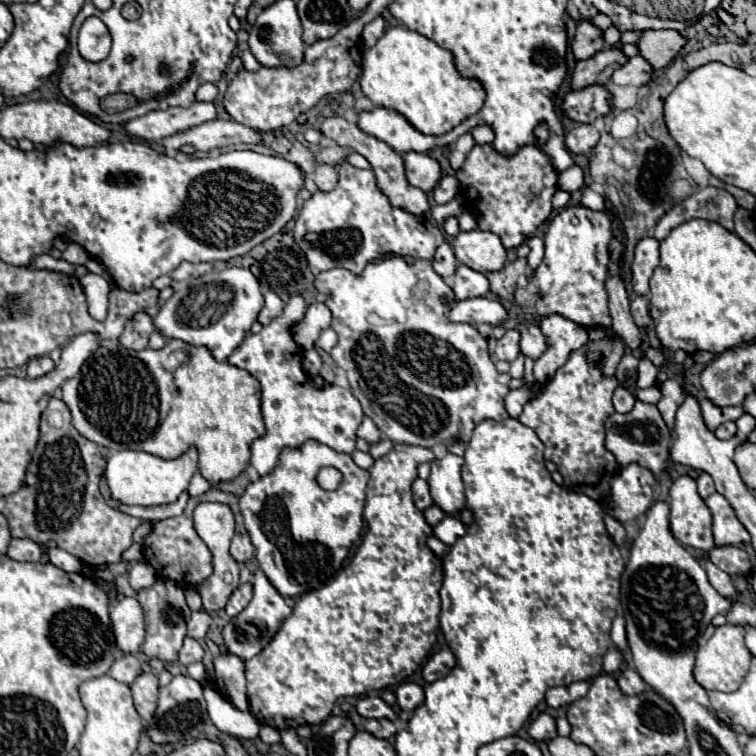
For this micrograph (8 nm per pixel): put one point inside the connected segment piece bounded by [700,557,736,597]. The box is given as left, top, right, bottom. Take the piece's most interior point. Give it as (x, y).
(721, 581)

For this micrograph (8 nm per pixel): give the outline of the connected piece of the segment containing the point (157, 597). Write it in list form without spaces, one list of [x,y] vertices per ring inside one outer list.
[[[158,579],[152,587],[138,591],[138,601],[146,613],[146,641],[142,645],[144,655],[156,657],[164,663],[176,661],[182,641],[186,637],[186,621],[190,619],[190,609],[186,605],[182,587],[170,579],[168,585],[164,579]]]

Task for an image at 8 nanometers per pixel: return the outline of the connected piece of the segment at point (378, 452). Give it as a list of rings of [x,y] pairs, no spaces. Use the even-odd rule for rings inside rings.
[[[380,441],[380,443],[376,443],[376,445],[370,445],[370,455],[374,457],[374,459],[380,459],[382,455],[386,455],[386,453],[390,453],[392,451],[392,441]]]

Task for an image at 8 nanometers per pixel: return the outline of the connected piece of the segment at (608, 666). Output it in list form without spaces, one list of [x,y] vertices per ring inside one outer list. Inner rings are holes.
[[[612,647],[612,649],[604,655],[602,669],[604,669],[604,673],[612,675],[612,673],[616,673],[616,671],[620,669],[620,665],[622,665],[622,655],[620,655],[620,651],[618,651],[618,649],[614,649],[614,647]]]

